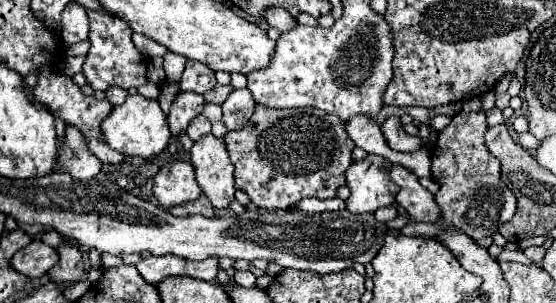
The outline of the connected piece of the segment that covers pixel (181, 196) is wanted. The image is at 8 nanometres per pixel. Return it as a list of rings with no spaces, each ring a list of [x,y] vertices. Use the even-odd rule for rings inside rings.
[[[172,162],[164,166],[154,178],[154,196],[166,208],[194,202],[202,196],[190,162]]]

